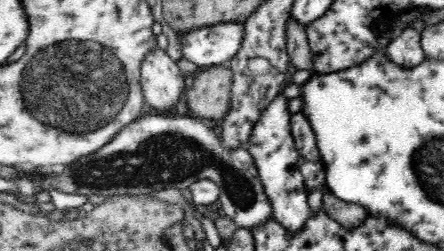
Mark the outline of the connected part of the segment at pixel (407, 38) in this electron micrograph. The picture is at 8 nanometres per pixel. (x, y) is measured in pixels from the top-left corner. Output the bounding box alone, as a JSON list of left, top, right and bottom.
[384,27,426,68]

